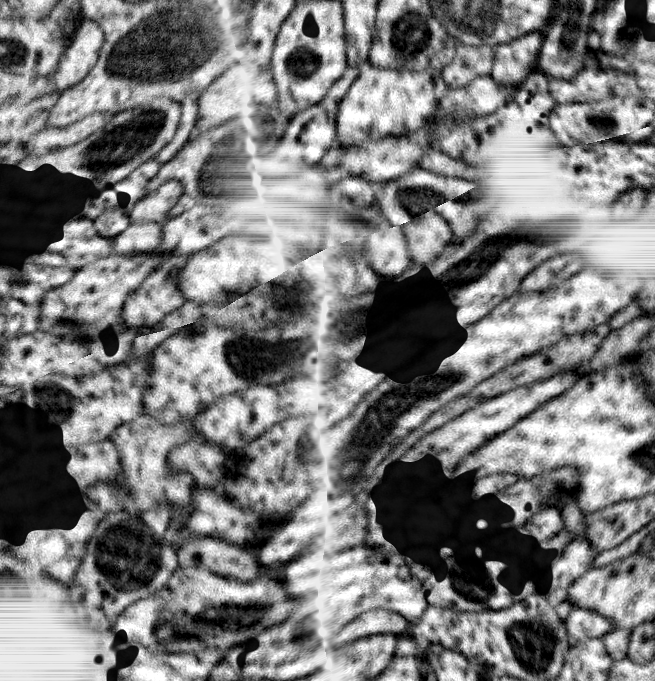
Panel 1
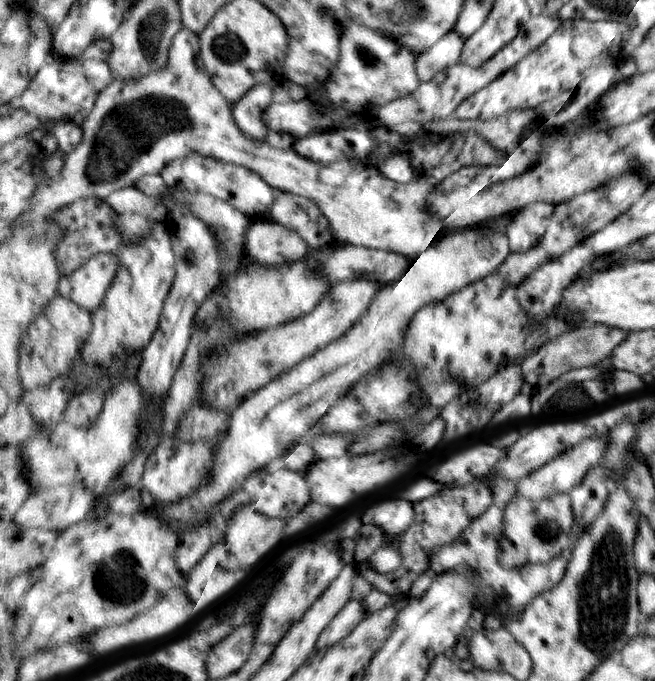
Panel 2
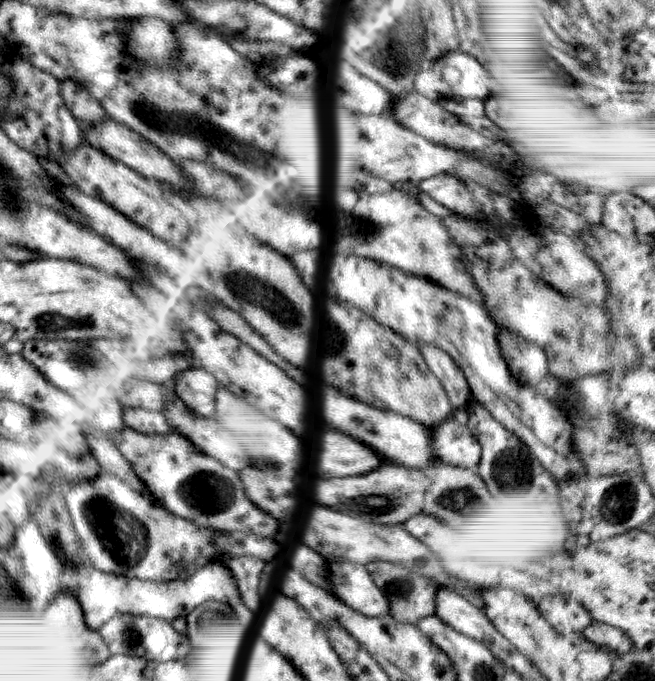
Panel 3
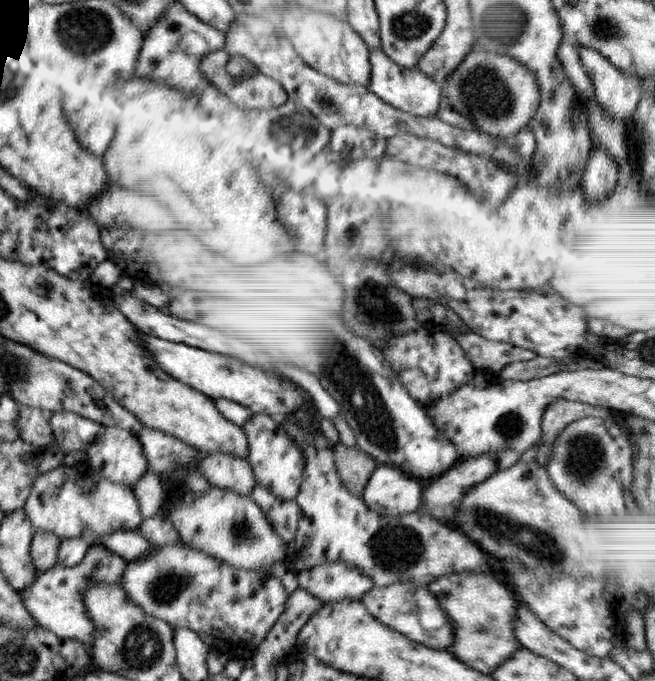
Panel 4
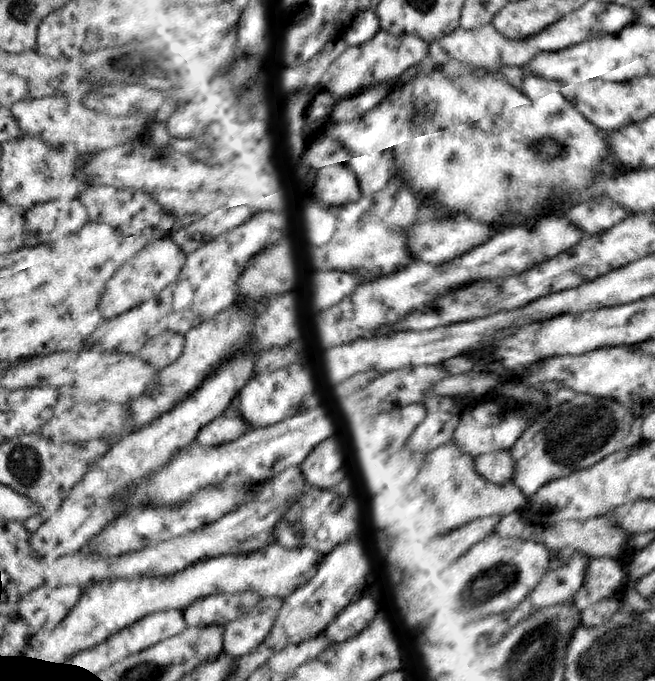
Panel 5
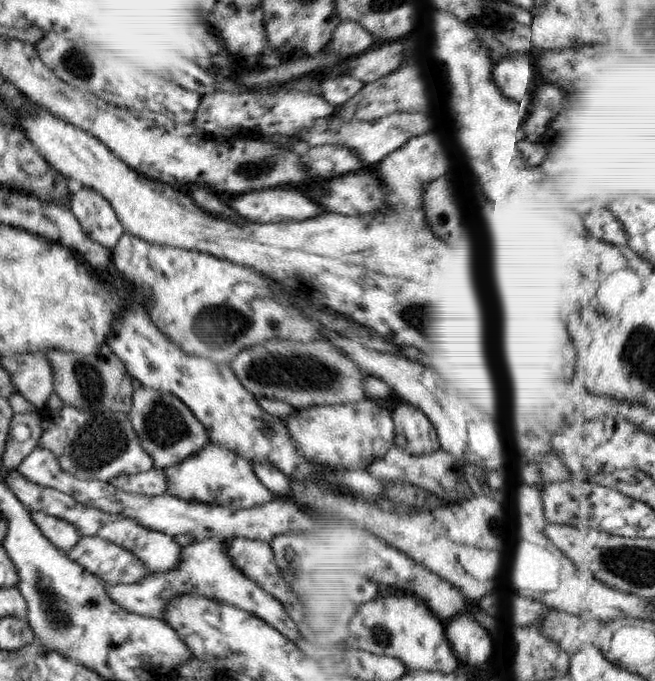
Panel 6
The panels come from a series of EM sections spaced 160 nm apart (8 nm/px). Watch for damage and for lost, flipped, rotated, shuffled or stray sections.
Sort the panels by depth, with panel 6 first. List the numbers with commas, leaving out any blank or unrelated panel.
6, 2, 5, 3, 1, 4

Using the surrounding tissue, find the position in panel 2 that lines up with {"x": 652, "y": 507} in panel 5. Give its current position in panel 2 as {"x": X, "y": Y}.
{"x": 641, "y": 437}

